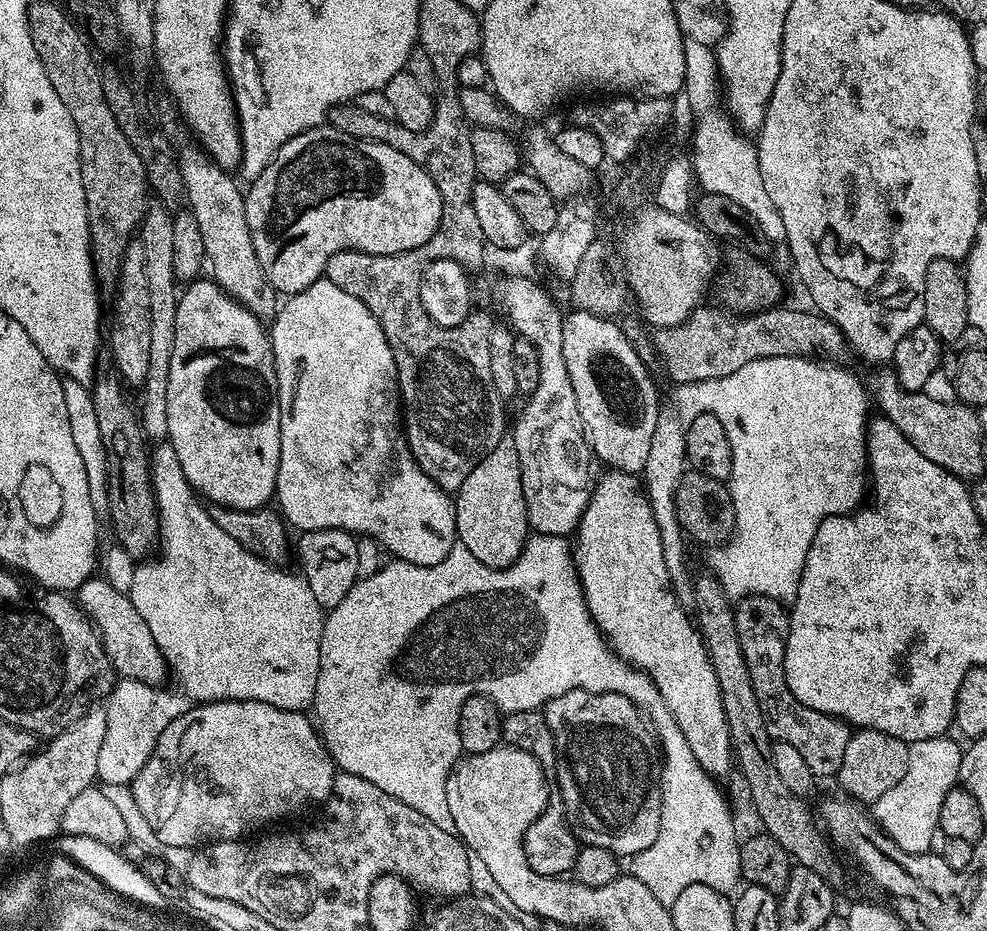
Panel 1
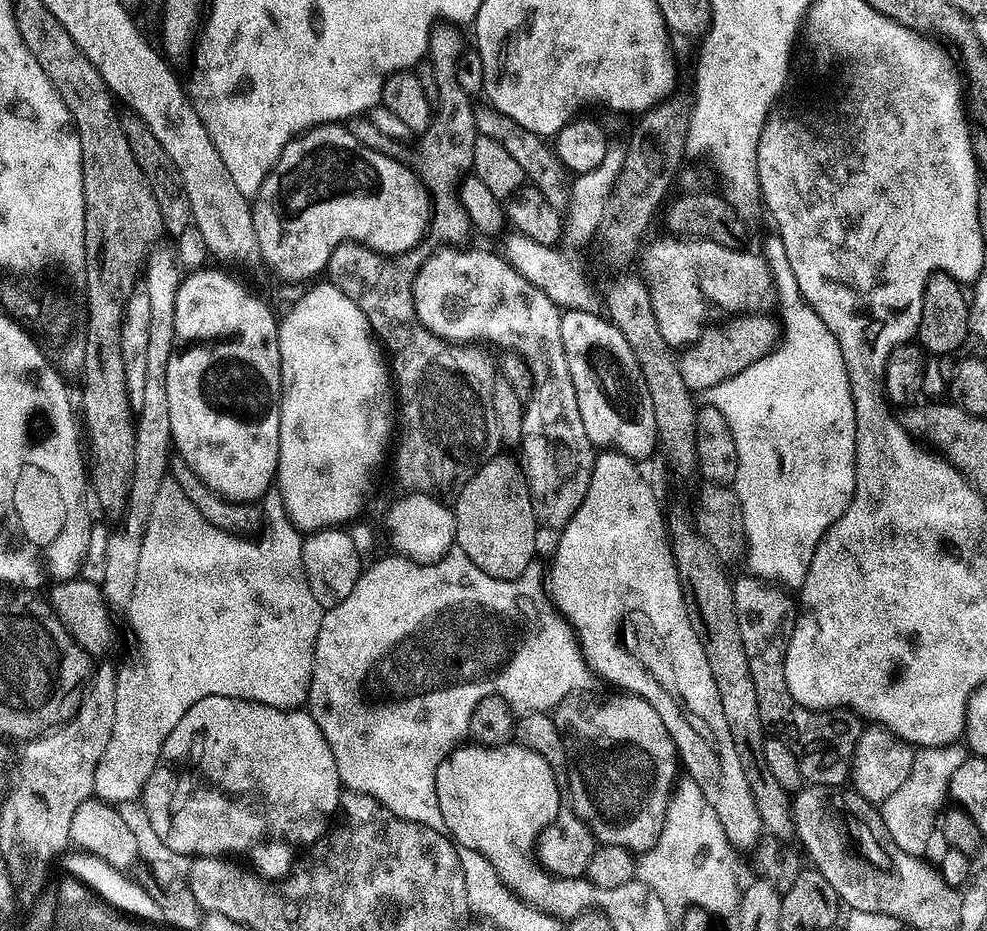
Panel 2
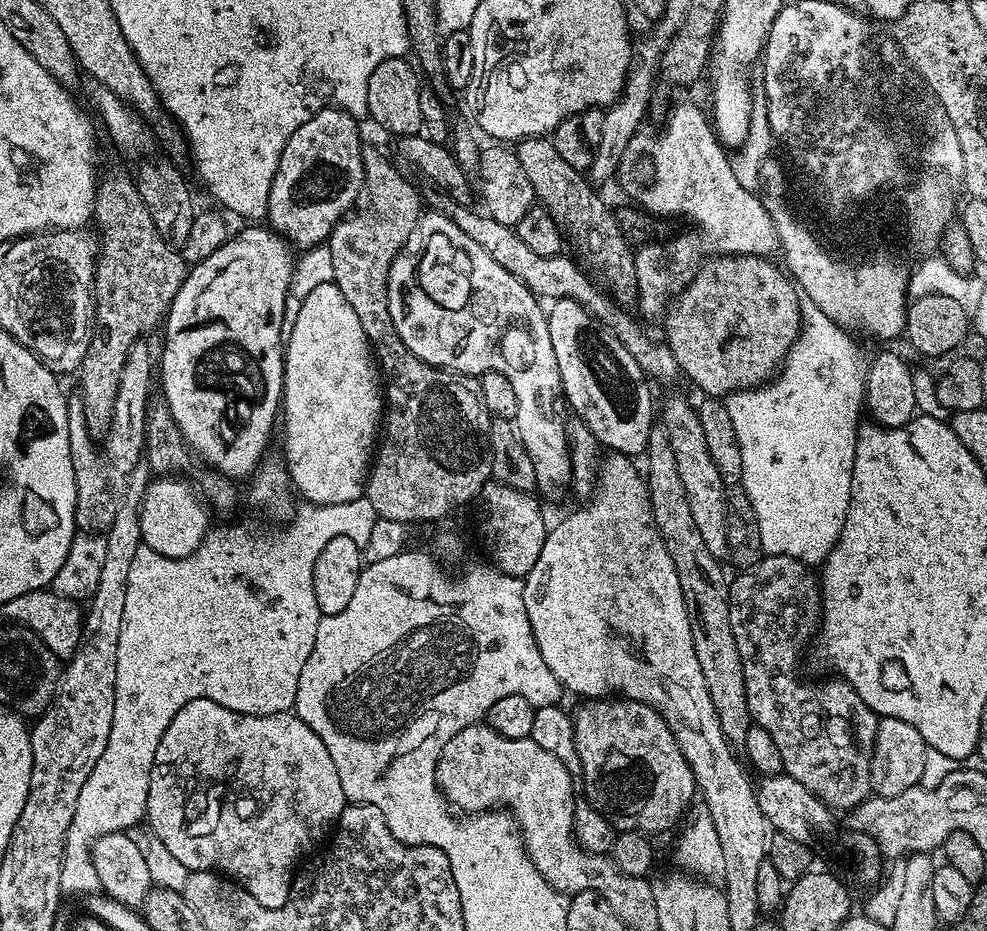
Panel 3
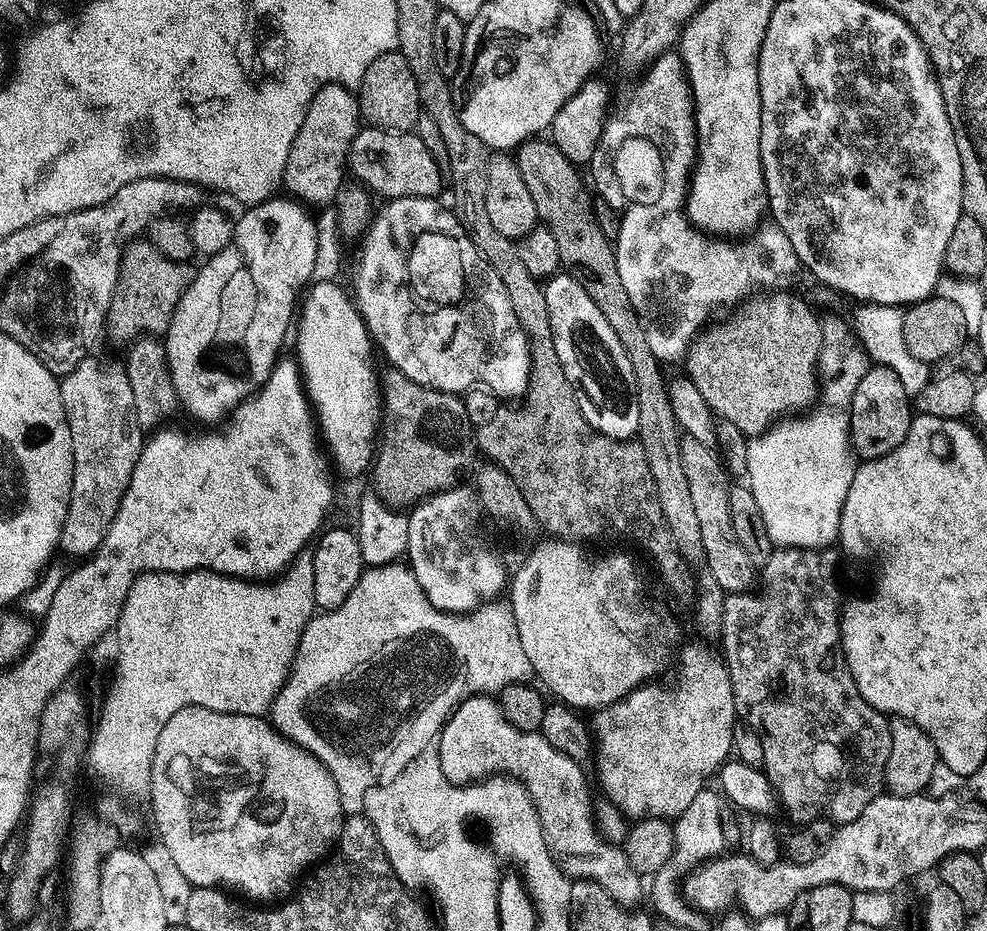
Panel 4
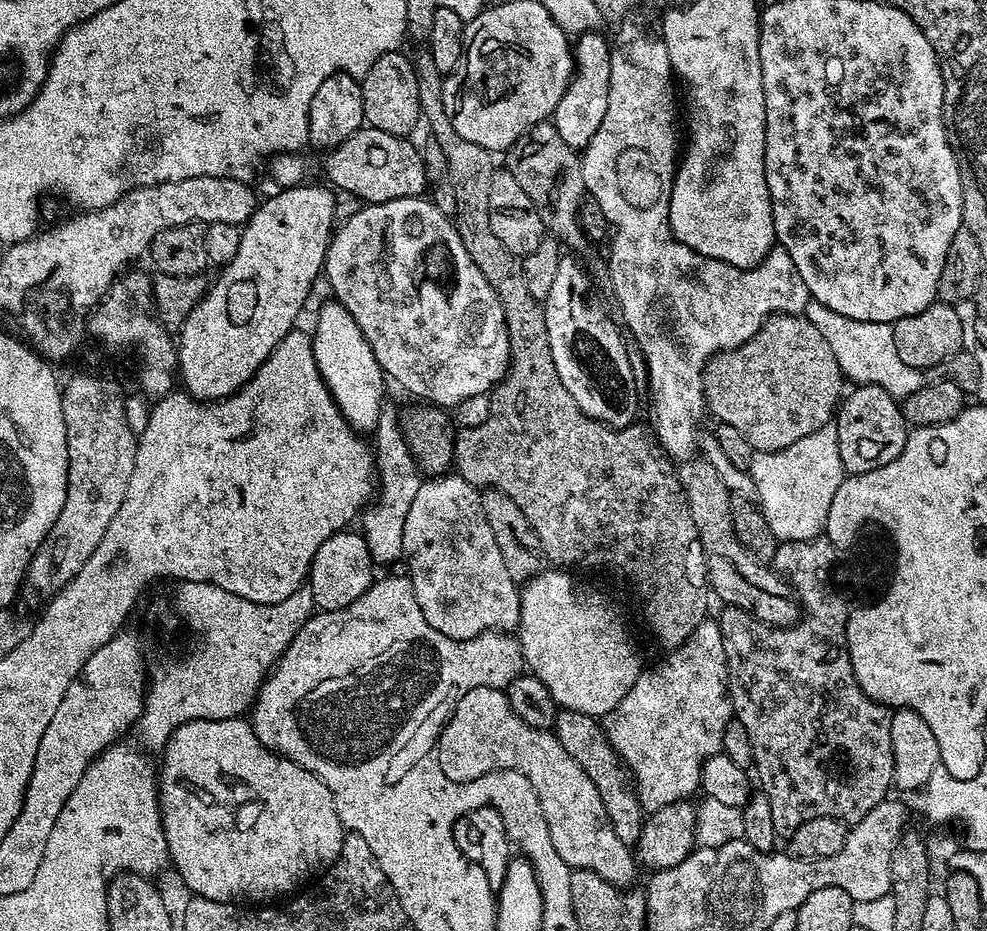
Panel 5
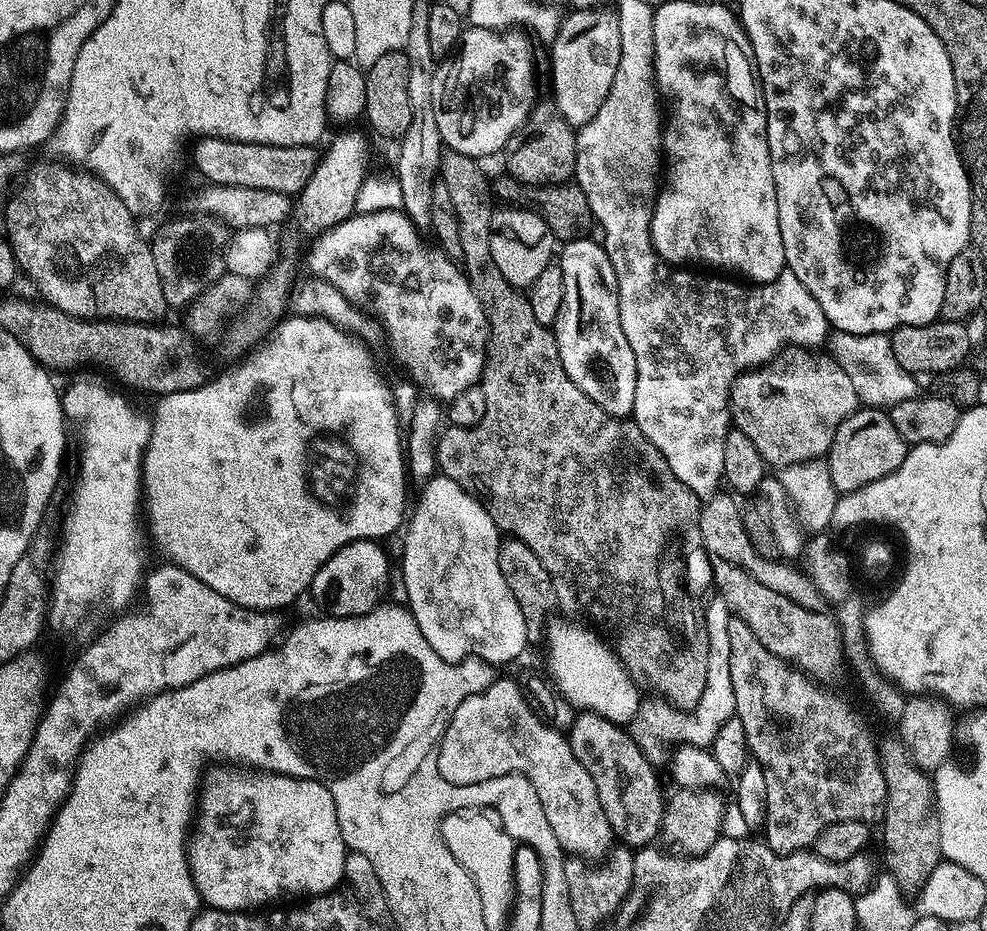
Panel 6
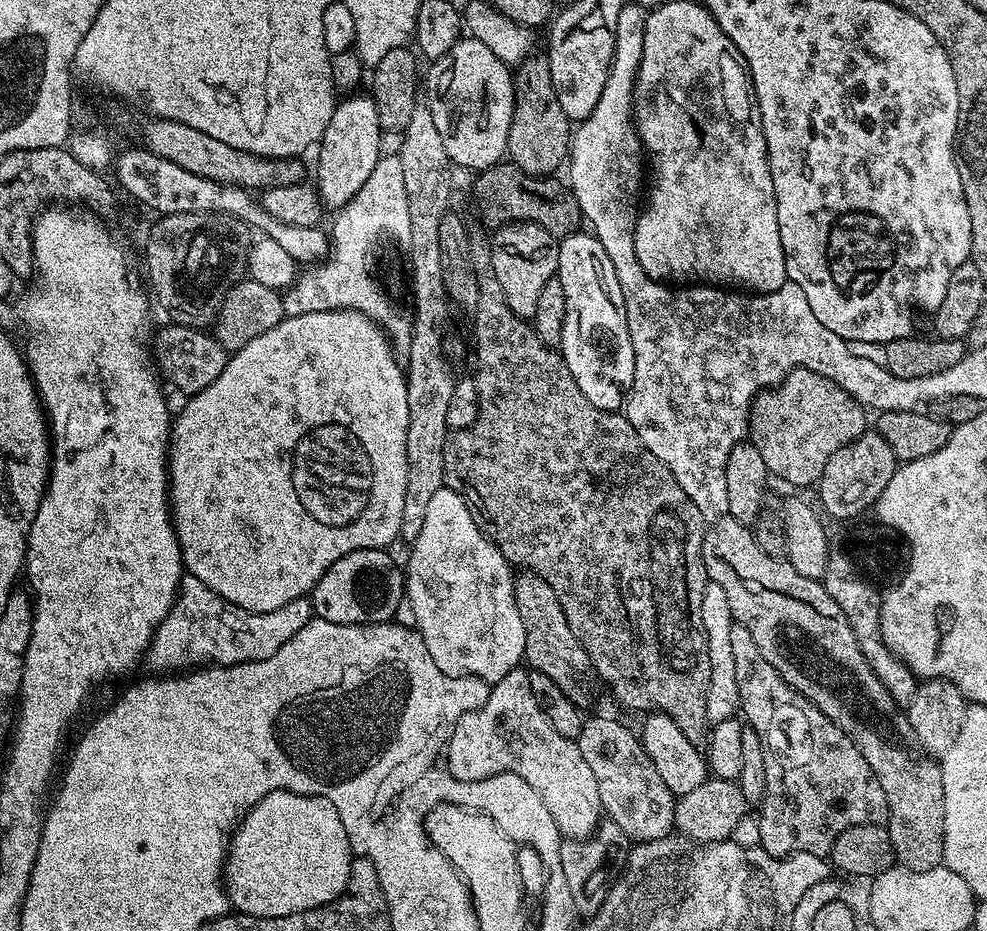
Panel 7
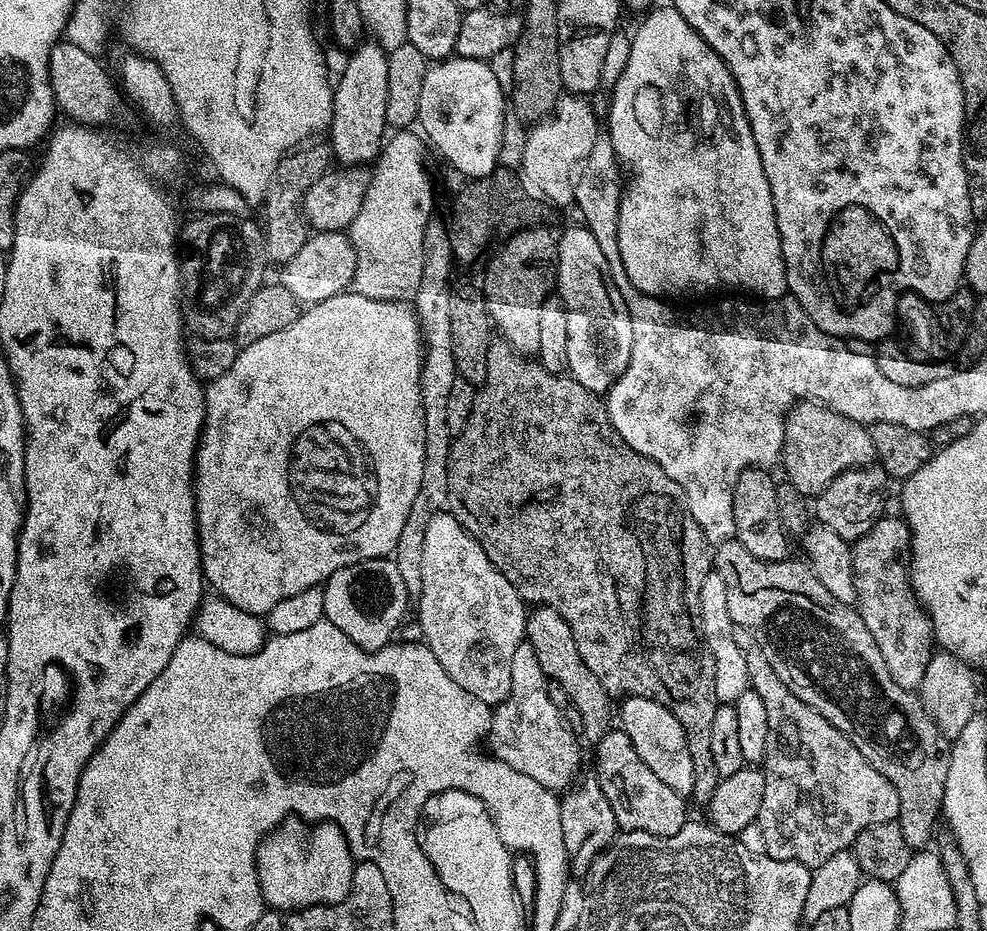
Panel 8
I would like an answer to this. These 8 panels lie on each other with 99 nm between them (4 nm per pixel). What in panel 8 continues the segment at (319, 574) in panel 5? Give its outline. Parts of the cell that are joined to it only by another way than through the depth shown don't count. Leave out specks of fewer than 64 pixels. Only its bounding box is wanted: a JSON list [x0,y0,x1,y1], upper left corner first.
[322,558,410,652]

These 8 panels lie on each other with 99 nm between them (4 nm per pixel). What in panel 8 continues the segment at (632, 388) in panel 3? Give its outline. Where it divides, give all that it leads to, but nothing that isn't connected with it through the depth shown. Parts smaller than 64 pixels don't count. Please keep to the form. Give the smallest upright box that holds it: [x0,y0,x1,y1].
[558,226,632,394]

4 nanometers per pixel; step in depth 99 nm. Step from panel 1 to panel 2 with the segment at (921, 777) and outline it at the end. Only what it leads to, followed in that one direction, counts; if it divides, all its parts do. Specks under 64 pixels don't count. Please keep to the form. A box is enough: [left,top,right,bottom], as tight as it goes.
[879,743,970,850]

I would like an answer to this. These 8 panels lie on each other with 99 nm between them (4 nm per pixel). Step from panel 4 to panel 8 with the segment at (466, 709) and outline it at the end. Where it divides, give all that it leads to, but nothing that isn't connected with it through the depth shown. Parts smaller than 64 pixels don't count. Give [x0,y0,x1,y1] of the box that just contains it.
[486,642,581,794]

